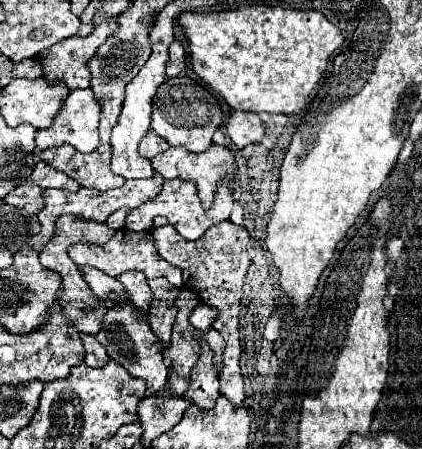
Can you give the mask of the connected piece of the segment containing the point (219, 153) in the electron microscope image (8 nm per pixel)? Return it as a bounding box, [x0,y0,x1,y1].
[152,143,236,207]

